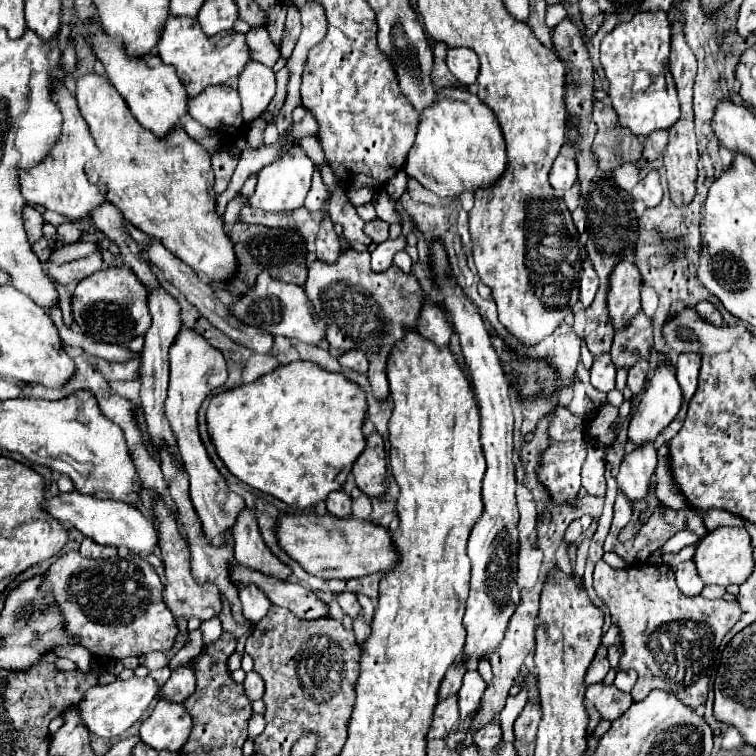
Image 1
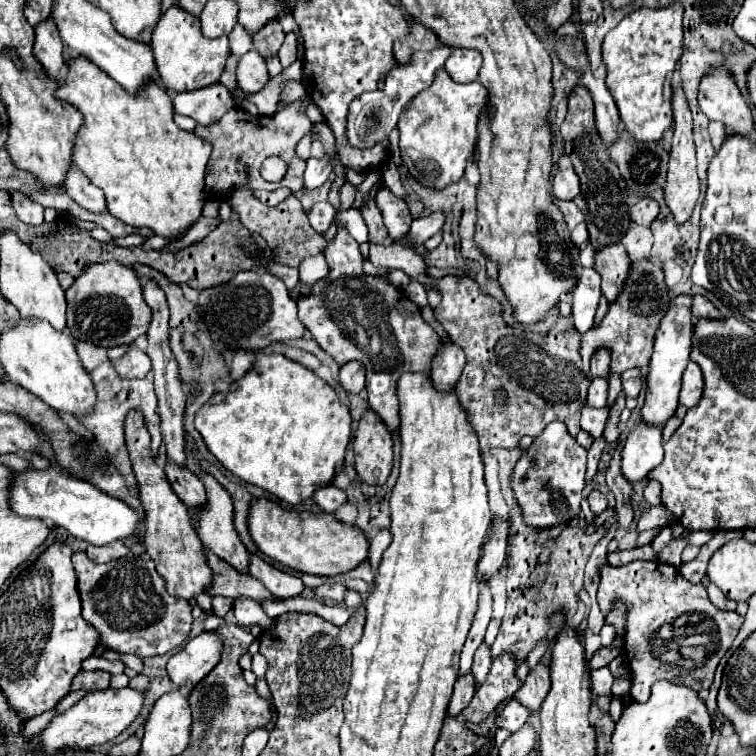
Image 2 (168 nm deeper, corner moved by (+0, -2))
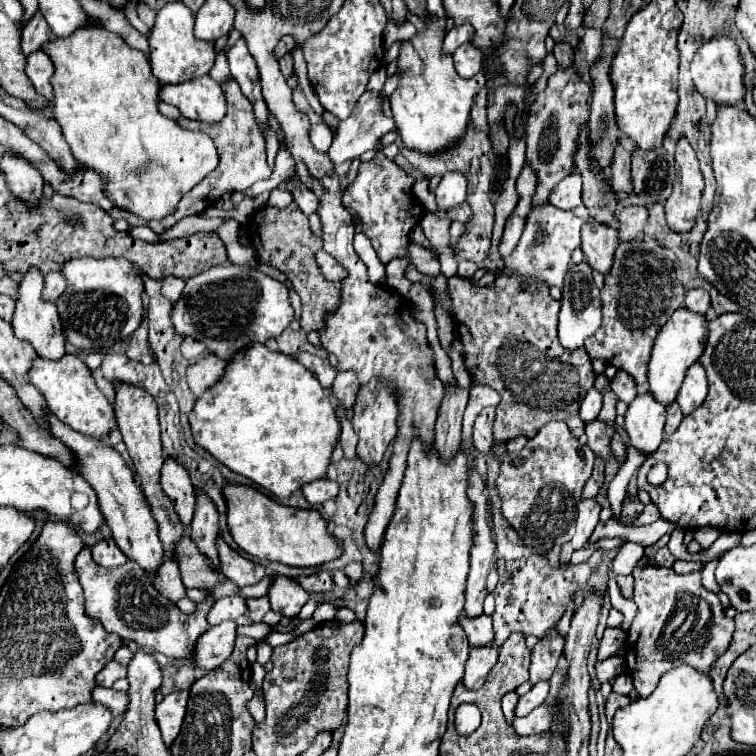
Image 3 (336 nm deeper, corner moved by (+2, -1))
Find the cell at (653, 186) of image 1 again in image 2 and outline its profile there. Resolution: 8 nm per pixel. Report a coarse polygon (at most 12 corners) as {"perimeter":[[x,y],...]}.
{"perimeter":[[641,198],[631,208],[635,224],[649,226],[659,214],[659,204]]}

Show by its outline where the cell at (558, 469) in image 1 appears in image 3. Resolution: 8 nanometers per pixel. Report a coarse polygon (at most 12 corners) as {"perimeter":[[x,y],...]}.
{"perimeter":[[563,421],[503,455],[501,513],[545,555],[571,541],[593,451]]}

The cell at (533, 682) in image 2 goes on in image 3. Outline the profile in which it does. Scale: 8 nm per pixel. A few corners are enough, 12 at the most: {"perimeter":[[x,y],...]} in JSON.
{"perimeter":[[557,629],[531,655],[531,683],[549,679],[563,653]]}

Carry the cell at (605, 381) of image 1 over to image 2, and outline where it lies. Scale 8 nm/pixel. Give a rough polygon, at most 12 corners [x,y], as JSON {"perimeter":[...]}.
{"perimeter":[[609,378],[591,380],[587,404],[603,408]]}

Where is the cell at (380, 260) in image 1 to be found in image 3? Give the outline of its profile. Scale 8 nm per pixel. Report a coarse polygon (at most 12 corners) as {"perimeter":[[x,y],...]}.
{"perimeter":[[443,175],[435,195],[439,217],[465,201],[465,175]]}

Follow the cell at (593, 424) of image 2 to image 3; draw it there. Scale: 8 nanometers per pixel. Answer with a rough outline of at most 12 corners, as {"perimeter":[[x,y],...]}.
{"perimeter":[[603,421],[585,427],[589,449],[605,463],[613,461],[615,429]]}

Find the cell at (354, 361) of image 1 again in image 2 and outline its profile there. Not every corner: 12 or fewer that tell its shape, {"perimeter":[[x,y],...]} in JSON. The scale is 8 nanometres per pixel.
{"perimeter":[[359,362],[341,366],[339,380],[347,392],[365,388],[365,368]]}

